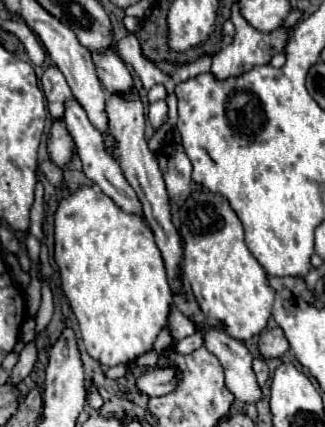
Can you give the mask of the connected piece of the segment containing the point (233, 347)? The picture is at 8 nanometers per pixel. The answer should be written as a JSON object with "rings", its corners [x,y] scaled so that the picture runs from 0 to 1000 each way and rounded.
{"rings":[[[689,775],[634,780],[628,808],[683,850],[683,859],[695,869],[702,916],[726,934],[738,934],[763,948],[788,948],[806,934],[806,911],[788,892],[788,878],[775,864],[775,831],[769,831],[763,813],[745,799],[695,785]]]}

